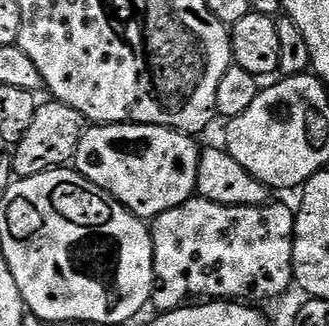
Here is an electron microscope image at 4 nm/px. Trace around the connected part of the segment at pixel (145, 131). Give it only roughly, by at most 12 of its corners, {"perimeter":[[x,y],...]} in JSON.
{"perimeter":[[169,126],[87,127],[74,168],[137,218],[196,194],[201,147]]}

